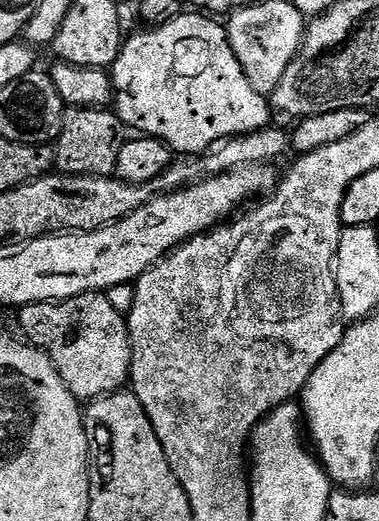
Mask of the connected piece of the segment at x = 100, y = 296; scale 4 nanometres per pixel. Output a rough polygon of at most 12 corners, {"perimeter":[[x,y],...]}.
{"perimeter":[[107,293],[19,311],[77,400],[123,391],[128,320]]}

